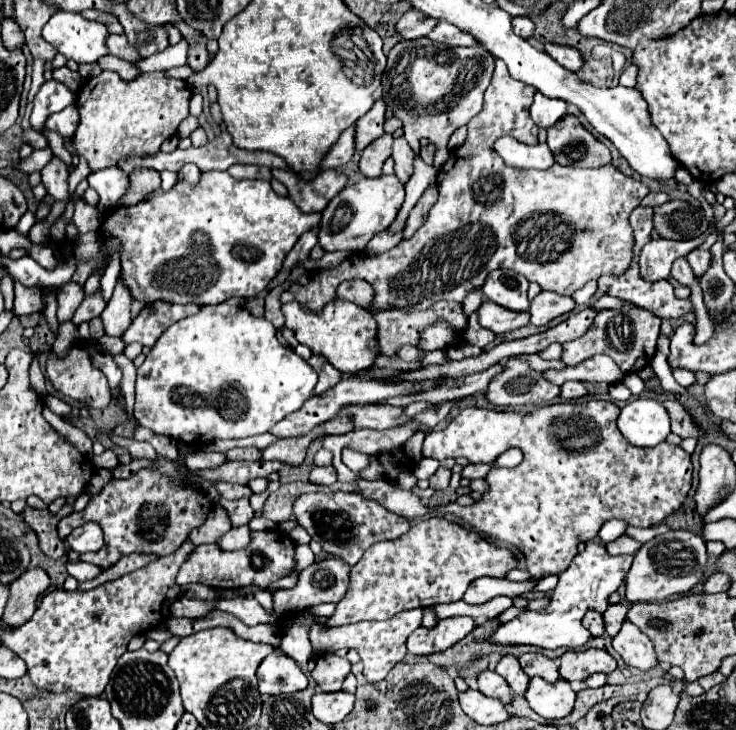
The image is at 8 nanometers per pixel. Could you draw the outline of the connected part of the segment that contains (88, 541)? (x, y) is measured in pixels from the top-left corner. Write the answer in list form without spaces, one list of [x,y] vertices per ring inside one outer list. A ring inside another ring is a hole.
[[[87,522],[79,528],[75,528],[67,536],[67,544],[71,550],[83,554],[83,552],[99,552],[103,548],[103,530],[95,522]]]

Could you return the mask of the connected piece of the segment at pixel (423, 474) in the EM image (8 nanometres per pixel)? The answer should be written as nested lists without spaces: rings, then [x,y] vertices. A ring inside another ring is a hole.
[[[421,458],[419,464],[415,466],[413,474],[415,474],[417,478],[429,478],[429,476],[435,474],[437,468],[439,468],[439,462],[437,462],[437,460],[433,460],[433,458]]]

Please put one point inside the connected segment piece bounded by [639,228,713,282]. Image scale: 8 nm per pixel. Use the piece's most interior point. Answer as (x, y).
(656, 258)

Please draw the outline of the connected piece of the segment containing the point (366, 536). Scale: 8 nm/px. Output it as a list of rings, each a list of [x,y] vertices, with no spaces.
[[[359,492],[303,494],[295,500],[293,512],[297,516],[297,522],[309,532],[309,536],[321,544],[323,552],[345,560],[349,566],[355,566],[369,546],[383,540],[401,538],[411,528],[407,518],[385,510],[381,504],[373,500],[365,500]]]

